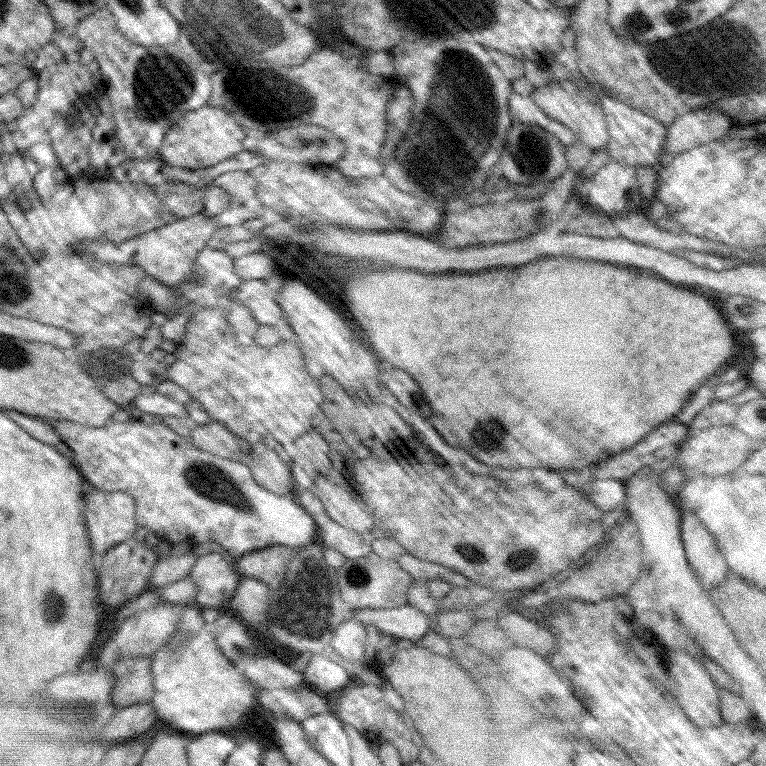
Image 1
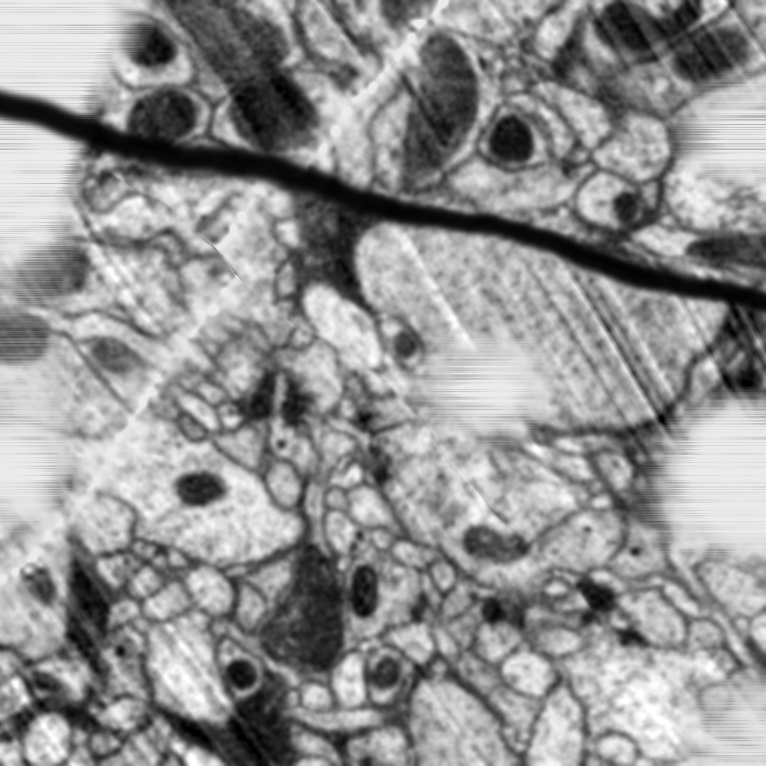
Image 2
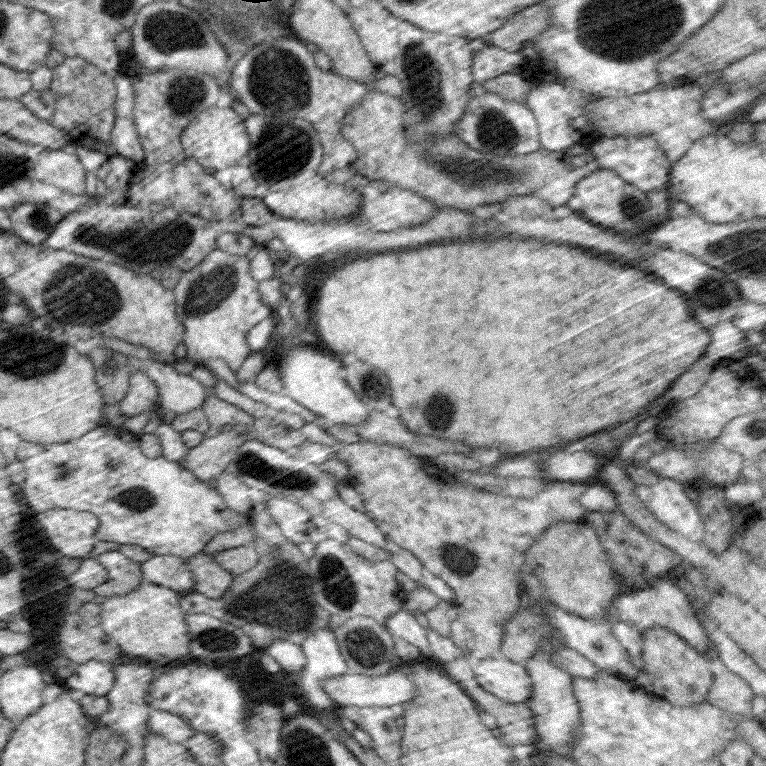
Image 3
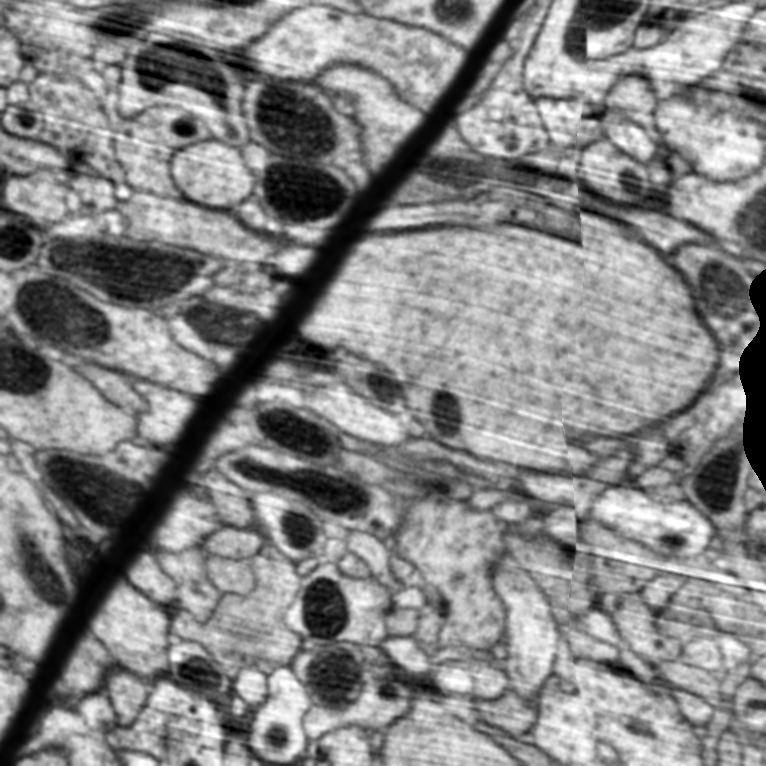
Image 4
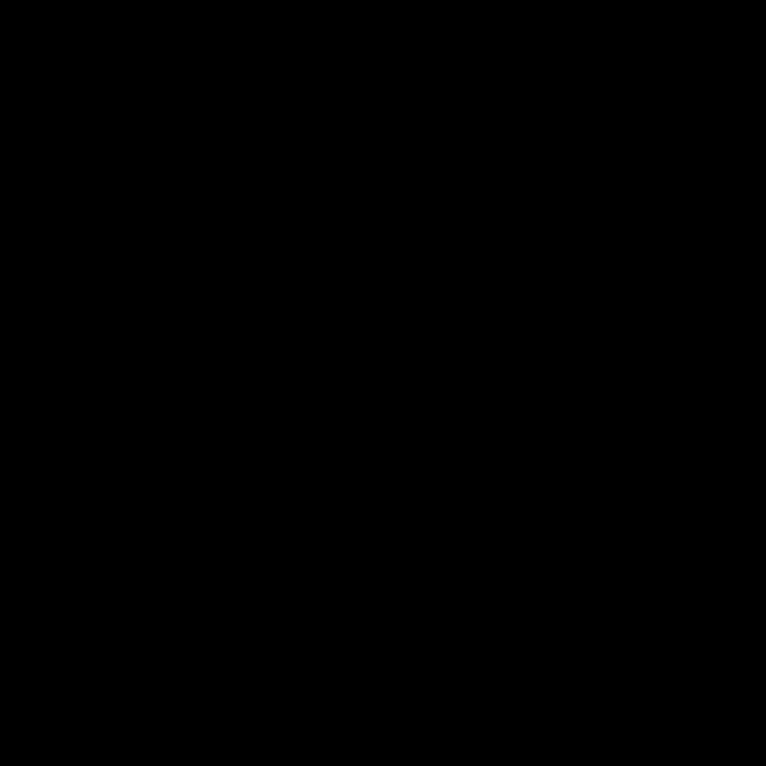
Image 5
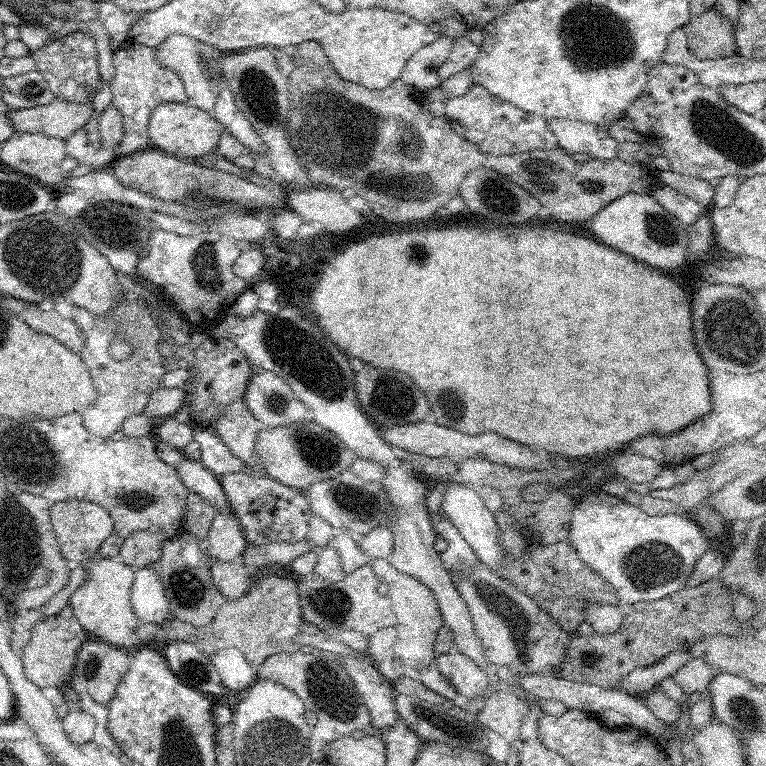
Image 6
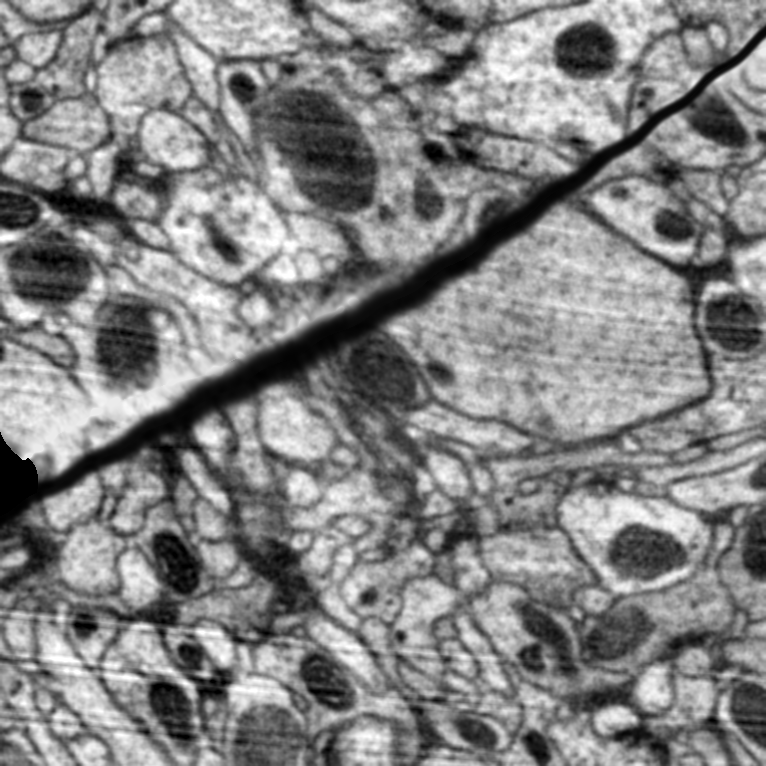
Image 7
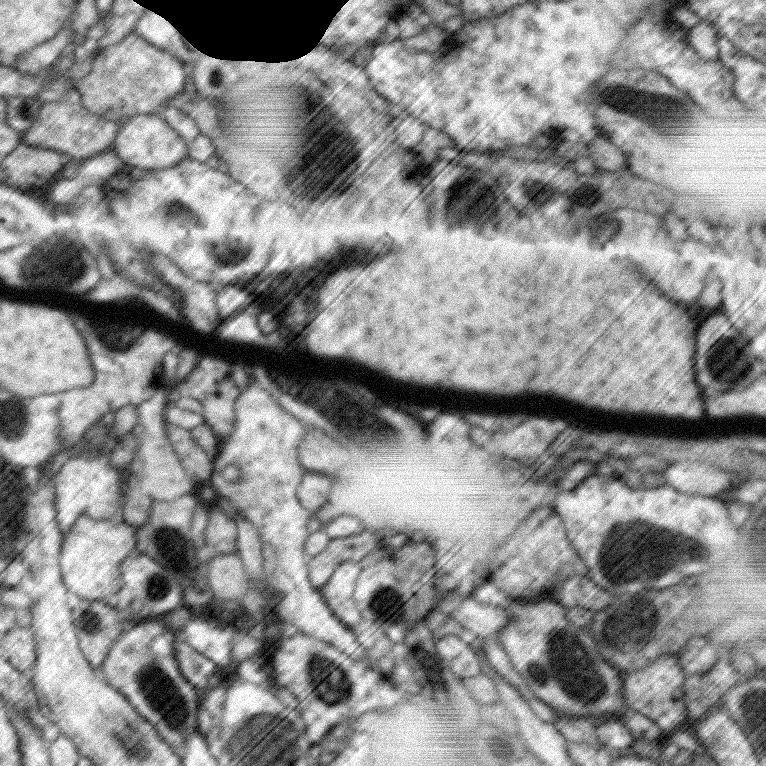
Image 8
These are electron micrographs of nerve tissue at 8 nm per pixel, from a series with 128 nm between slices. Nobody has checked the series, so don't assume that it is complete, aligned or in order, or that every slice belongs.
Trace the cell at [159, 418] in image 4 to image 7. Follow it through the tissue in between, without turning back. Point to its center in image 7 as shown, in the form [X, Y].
[130, 367]

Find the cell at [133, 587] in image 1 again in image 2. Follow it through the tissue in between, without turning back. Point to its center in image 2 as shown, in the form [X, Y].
[115, 571]

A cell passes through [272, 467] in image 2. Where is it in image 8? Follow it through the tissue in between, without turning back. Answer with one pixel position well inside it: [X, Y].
[221, 532]

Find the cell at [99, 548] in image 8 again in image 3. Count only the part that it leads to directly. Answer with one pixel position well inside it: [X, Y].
[146, 622]

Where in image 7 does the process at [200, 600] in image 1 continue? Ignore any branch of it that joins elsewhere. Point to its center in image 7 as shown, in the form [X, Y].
[140, 585]

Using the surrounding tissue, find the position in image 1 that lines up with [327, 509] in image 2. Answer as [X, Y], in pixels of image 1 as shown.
[314, 511]

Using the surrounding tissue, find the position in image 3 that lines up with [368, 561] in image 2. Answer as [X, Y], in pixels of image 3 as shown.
[338, 550]

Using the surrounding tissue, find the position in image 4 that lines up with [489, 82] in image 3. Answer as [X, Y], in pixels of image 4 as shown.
[502, 94]

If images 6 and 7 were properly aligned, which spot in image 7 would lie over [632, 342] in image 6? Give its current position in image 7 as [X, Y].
[633, 326]

